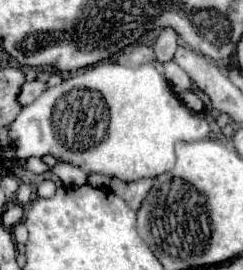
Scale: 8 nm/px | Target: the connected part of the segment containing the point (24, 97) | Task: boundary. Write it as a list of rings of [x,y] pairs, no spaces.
[[[37,80],[25,82],[23,88],[21,88],[21,92],[19,92],[19,104],[21,104],[21,106],[31,104],[43,90],[45,90],[45,84],[43,84],[43,82],[37,82]]]

